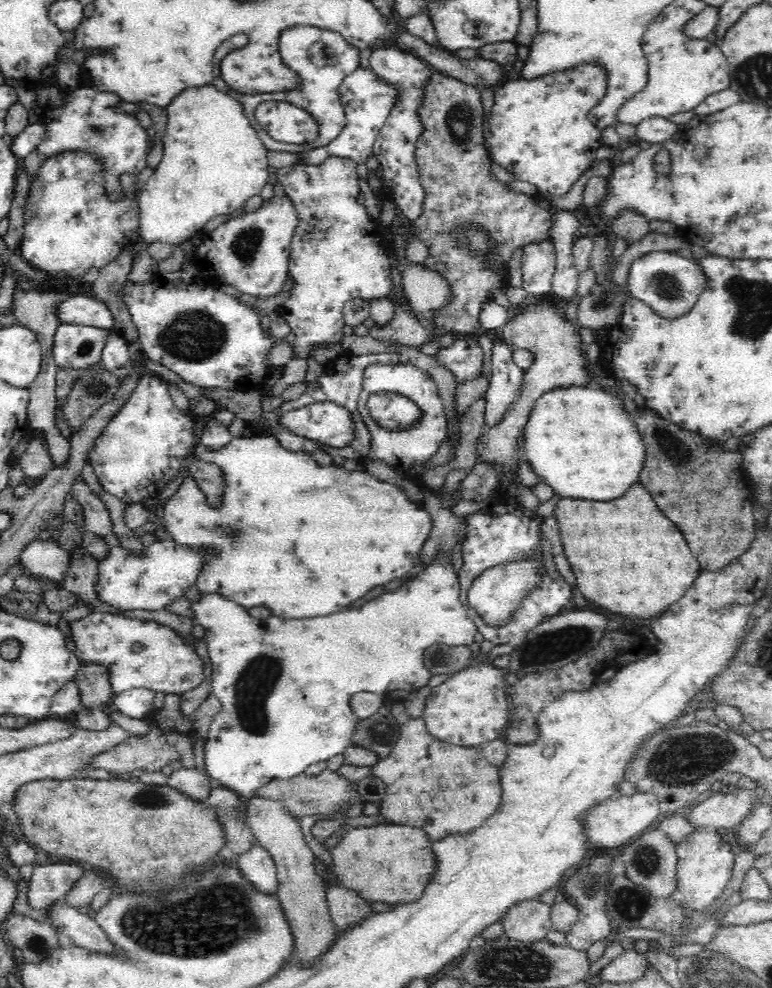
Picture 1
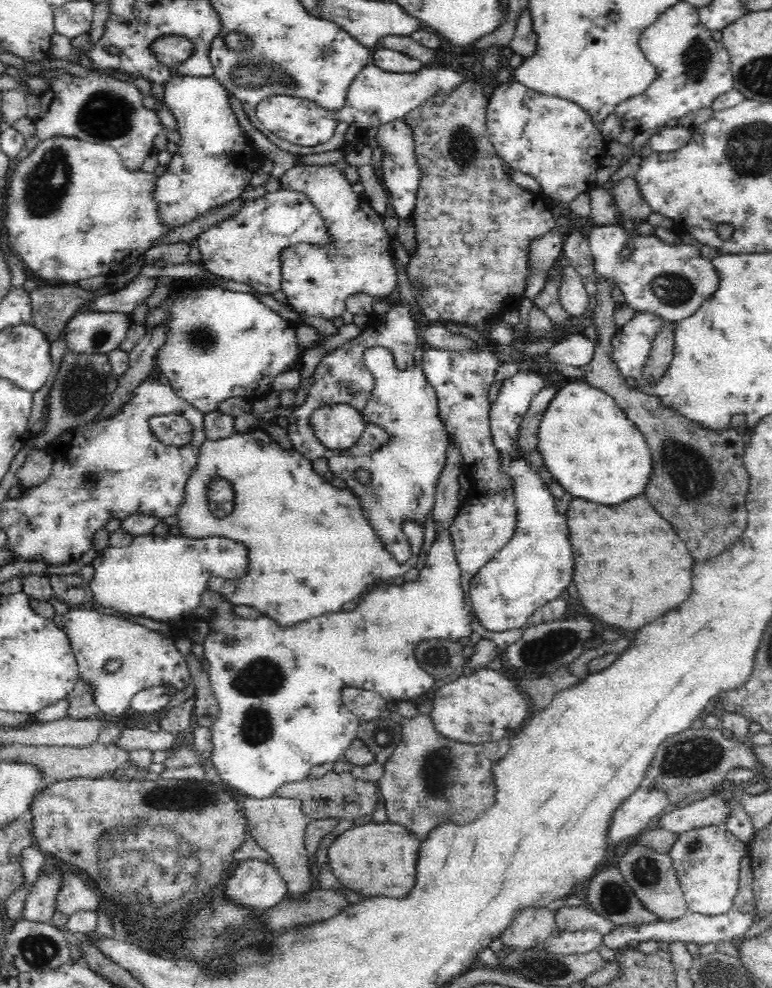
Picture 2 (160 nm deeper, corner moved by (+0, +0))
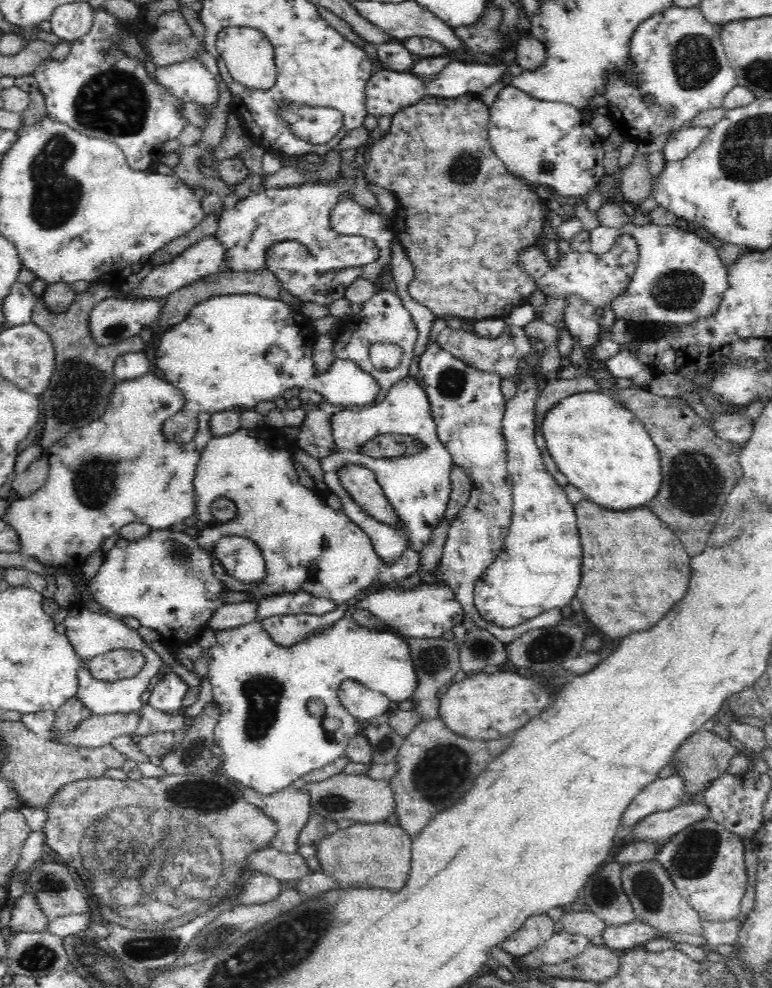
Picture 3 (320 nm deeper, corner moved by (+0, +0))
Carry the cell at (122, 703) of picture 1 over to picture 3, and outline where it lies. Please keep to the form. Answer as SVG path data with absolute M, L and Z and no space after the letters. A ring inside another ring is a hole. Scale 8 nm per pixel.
M175 673L163 675L144 703L164 713L181 713L184 711L182 700L188 692L189 685Z

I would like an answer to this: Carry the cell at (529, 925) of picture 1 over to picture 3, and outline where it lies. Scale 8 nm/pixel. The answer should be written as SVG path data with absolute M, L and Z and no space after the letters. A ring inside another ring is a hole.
M534 914L526 919L526 922L499 946L515 959L532 952L554 933L554 920L547 914Z

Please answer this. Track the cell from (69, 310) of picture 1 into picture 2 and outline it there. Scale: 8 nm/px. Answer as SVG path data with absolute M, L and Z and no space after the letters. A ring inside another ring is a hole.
M139 275L130 284L117 290L114 294L106 294L97 298L94 303L86 304L84 306L84 308L87 308L86 314L90 314L90 312L130 314L138 306L146 303L147 298L154 294L158 279L152 278L152 276Z

